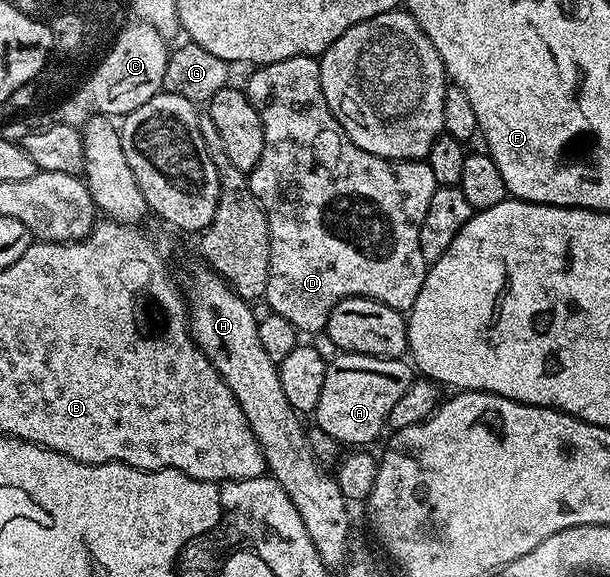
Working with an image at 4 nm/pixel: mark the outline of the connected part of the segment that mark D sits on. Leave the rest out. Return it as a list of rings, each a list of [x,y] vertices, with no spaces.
[[[315,58],[284,59],[280,63],[255,68],[251,73],[254,74],[247,79],[246,85],[244,84],[244,91],[256,107],[260,123],[264,123],[264,155],[260,155],[260,163],[256,163],[256,167],[248,176],[252,191],[264,207],[268,219],[270,274],[264,301],[265,304],[270,304],[269,312],[288,319],[288,323],[292,323],[292,327],[296,327],[299,334],[315,335],[325,330],[326,317],[333,305],[340,303],[346,297],[370,297],[373,301],[379,301],[393,309],[409,311],[412,303],[416,303],[416,295],[424,283],[428,268],[424,255],[420,255],[420,223],[424,223],[424,215],[428,215],[428,203],[432,203],[432,195],[439,187],[436,175],[432,175],[432,167],[427,165],[425,160],[395,161],[391,164],[383,157],[377,157],[356,147],[356,143],[348,139],[344,127],[340,127],[336,115],[332,115],[328,99],[324,99],[324,91],[320,87],[320,67]]]

